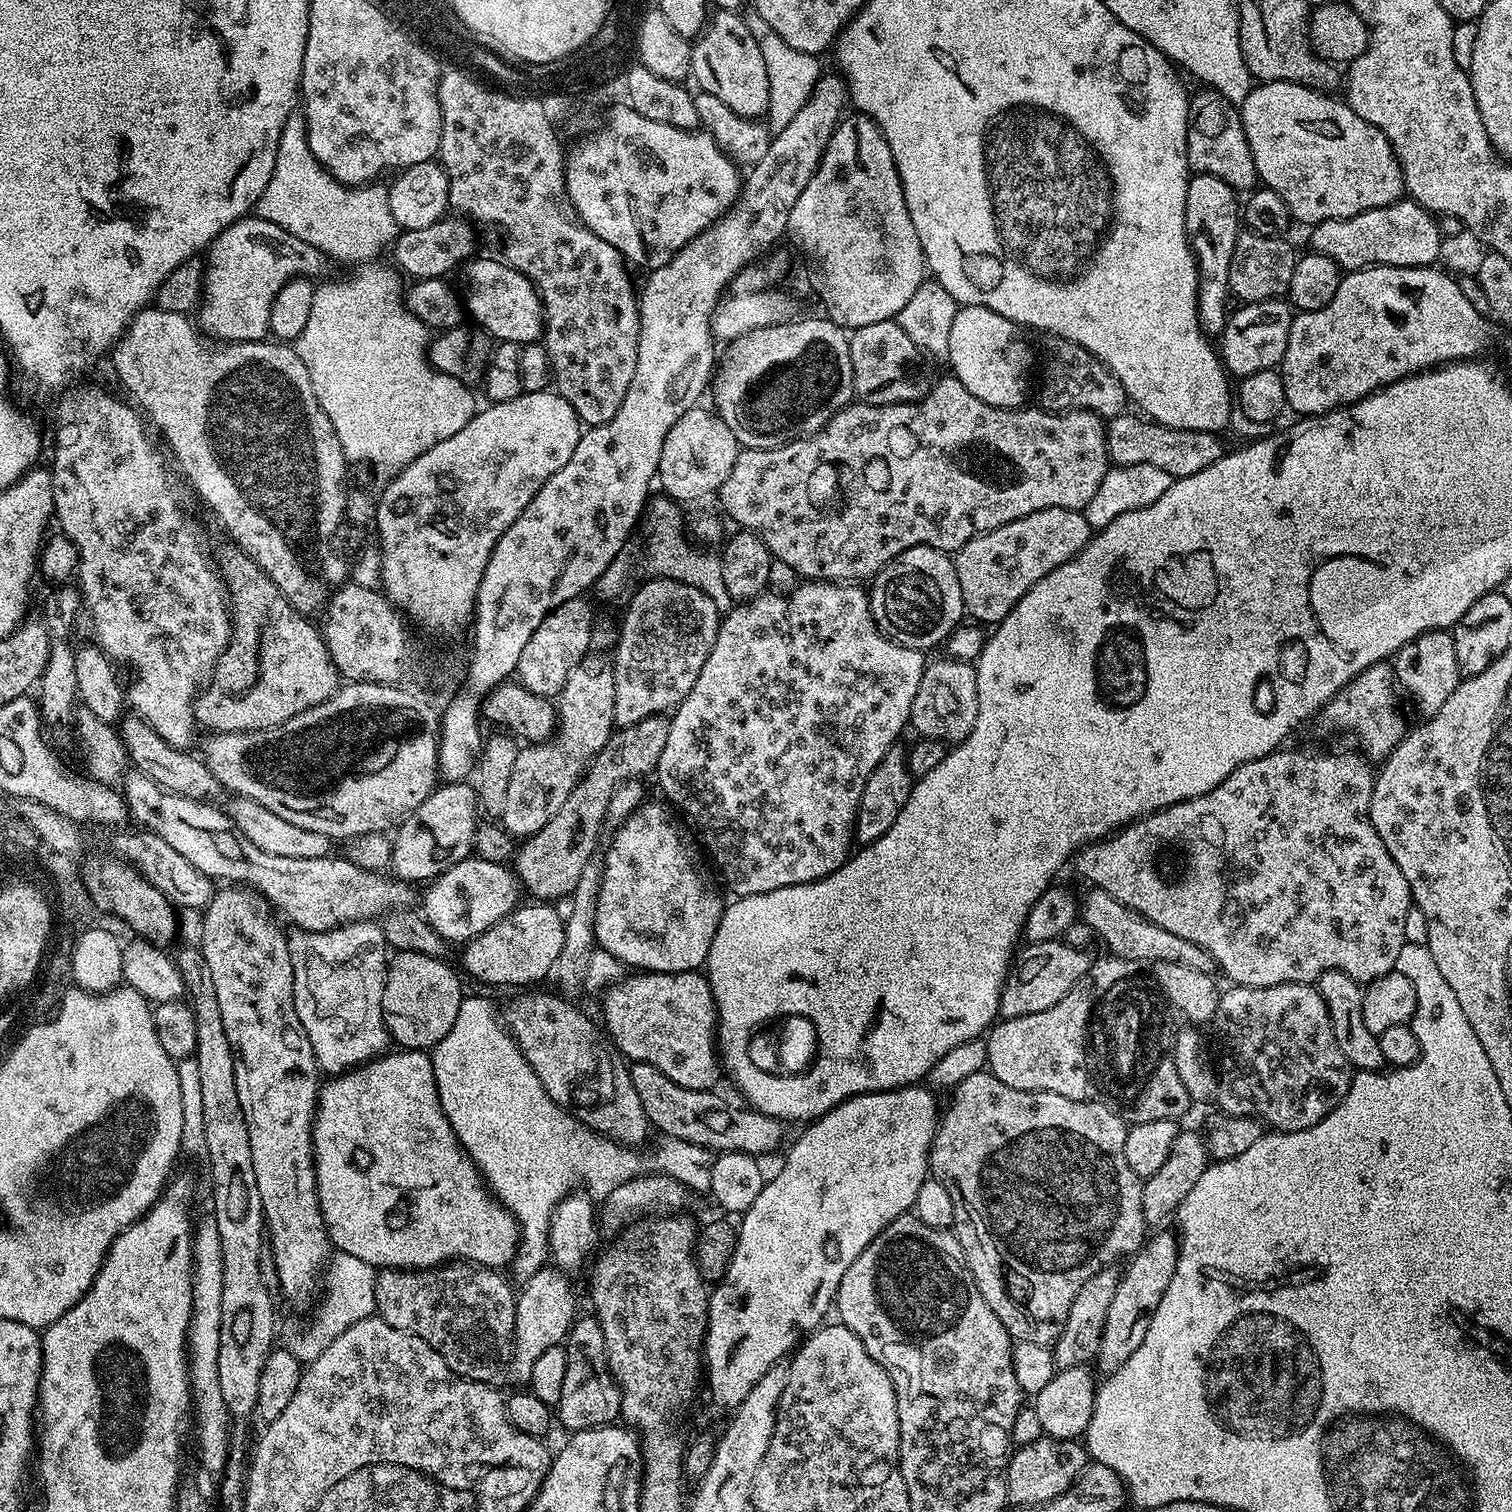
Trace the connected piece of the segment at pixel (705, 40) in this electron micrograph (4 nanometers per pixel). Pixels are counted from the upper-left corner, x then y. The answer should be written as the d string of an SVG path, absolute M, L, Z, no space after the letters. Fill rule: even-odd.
M716 10L709 15L708 23L704 25L703 32L695 37L692 44L692 71L691 79L696 79L696 88L706 94L714 94L714 98L726 102L734 114L742 114L753 118L760 118L768 111L770 102L770 78L766 74L766 62L762 58L760 43L750 34L743 15L736 12Z

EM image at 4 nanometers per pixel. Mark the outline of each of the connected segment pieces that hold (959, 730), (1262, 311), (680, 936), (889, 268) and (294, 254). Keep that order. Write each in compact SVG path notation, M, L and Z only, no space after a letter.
M943 658L927 665L922 674L922 682L918 682L918 694L914 694L914 704L910 706L910 728L916 731L917 737L926 740L942 740L959 742L965 740L974 730L974 722L978 718L978 678L975 663L967 660Z
M1284 298L1259 300L1253 304L1240 306L1237 312L1235 309L1229 315L1228 322L1218 340L1218 355L1225 369L1233 377L1243 378L1258 370L1276 368L1286 354L1286 342L1293 315L1289 301Z
M641 803L636 811L628 815L625 824L617 830L616 836L604 852L602 875L596 889L596 903L592 910L592 934L599 948L614 954L614 958L618 958L621 965L628 967L629 964L632 967L629 969L646 972L694 972L703 969L707 965L710 942L714 942L714 934L718 930L718 922L722 918L726 904L725 901L720 901L719 894L708 885L708 880L704 877L703 870L700 869L700 860L696 857L692 844L684 837L684 832L680 829L681 821L678 819L677 813L667 803L648 803Z
M848 114L836 125L835 130L832 131L830 142L824 147L824 153L819 166L816 168L816 173L812 175L810 182L806 182L806 190L802 190L802 194L798 194L798 202L794 202L794 210L790 210L786 236L787 239L792 239L800 247L801 252L808 259L808 284L816 291L817 298L828 307L827 319L839 324L845 330L855 330L862 326L874 326L874 322L886 322L895 318L902 310L902 306L906 306L906 302L910 302L914 290L918 290L918 286L924 283L926 265L924 263L922 242L918 242L918 230L914 230L910 210L906 210L906 198L894 162L894 154L886 142L882 130L873 122L871 116Z
M249 214L234 222L206 249L204 290L199 305L198 327L205 337L216 342L241 344L264 340L269 335L270 306L274 294L293 276L317 278L330 267L322 250L286 234L274 222Z

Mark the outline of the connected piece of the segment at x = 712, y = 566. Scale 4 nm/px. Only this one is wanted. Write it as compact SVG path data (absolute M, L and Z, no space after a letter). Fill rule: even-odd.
M665 495L658 496L651 499L646 512L648 536L644 548L644 562L648 574L654 578L686 582L709 596L721 614L727 613L728 609L733 607L734 601L730 598L730 594L726 594L719 555L715 553L712 555L688 544L683 532L686 526L682 524L681 507Z

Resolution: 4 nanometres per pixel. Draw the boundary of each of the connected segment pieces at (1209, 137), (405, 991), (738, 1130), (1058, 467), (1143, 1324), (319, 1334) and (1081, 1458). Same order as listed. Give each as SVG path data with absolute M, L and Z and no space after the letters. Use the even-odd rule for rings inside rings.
M1220 92L1191 93L1188 101L1188 166L1193 173L1222 178L1222 182L1237 190L1257 187L1254 154L1250 154L1250 142L1246 142L1239 107L1222 98Z
M399 952L387 961L387 972L382 986L381 1013L384 1025L388 1028L391 1039L404 1050L431 1050L436 1047L446 1034L450 1034L450 1026L454 1026L454 1018L458 1018L458 1010L462 999L460 980L454 969L443 959L436 959L420 952Z
M633 1063L628 1068L628 1077L634 1084L638 1102L642 1104L649 1125L655 1131L657 1128L657 1133L682 1138L684 1142L694 1142L713 1154L749 1152L757 1158L763 1157L763 1152L774 1151L784 1136L785 1125L781 1121L747 1106L735 1108L722 1097L715 1096L715 1091L706 1088L690 1090L686 1086L678 1086L678 1082L670 1082L662 1070L649 1064Z
M951 374L937 379L932 388L921 400L909 404L865 404L853 402L847 404L841 412L836 412L823 428L816 429L811 435L805 434L788 444L777 448L745 448L737 454L737 460L730 469L730 474L722 482L718 498L720 508L738 524L741 529L760 536L762 542L777 561L788 568L793 568L805 581L830 580L833 582L864 582L864 579L876 576L884 565L911 547L928 546L947 554L955 553L963 544L970 542L983 532L1006 526L1024 516L1047 508L1075 508L1082 510L1094 498L1102 478L1106 478L1110 461L1105 421L1095 412L1069 410L1067 412L1046 412L1039 406L1021 406L1018 408L999 408L974 398L962 382Z
M1172 1231L1160 1232L1157 1236L1149 1235L1144 1243L1135 1249L1133 1256L1136 1257L1129 1262L1128 1269L1123 1269L1118 1282L1118 1290L1114 1290L1110 1310L1106 1313L1106 1326L1102 1330L1102 1342L1098 1346L1098 1354L1094 1361L1095 1367L1097 1369L1100 1367L1101 1373L1104 1374L1111 1374L1119 1370L1126 1362L1126 1358L1130 1358L1130 1354L1134 1354L1134 1350L1138 1350L1138 1346L1142 1346L1142 1338L1146 1338L1148 1319L1151 1318L1152 1311L1158 1306L1158 1302L1162 1302L1162 1294L1166 1290L1166 1286L1170 1286L1170 1278L1174 1278L1176 1273L1176 1263L1180 1257L1177 1233Z
M339 1252L333 1257L325 1269L324 1288L320 1303L322 1306L314 1320L310 1330L298 1333L288 1349L294 1354L301 1364L307 1364L318 1358L322 1351L326 1350L334 1338L348 1330L354 1322L364 1321L366 1317L375 1315L376 1311L376 1278L377 1269L368 1262L362 1262L354 1255ZM324 1296L324 1298L323 1298Z
M1041 1436L1033 1444L1019 1445L1011 1453L1008 1462L1008 1498L1012 1504L1045 1504L1050 1498L1058 1498L1082 1474L1082 1470L1090 1462L1087 1447L1080 1440L1059 1440L1053 1436Z

